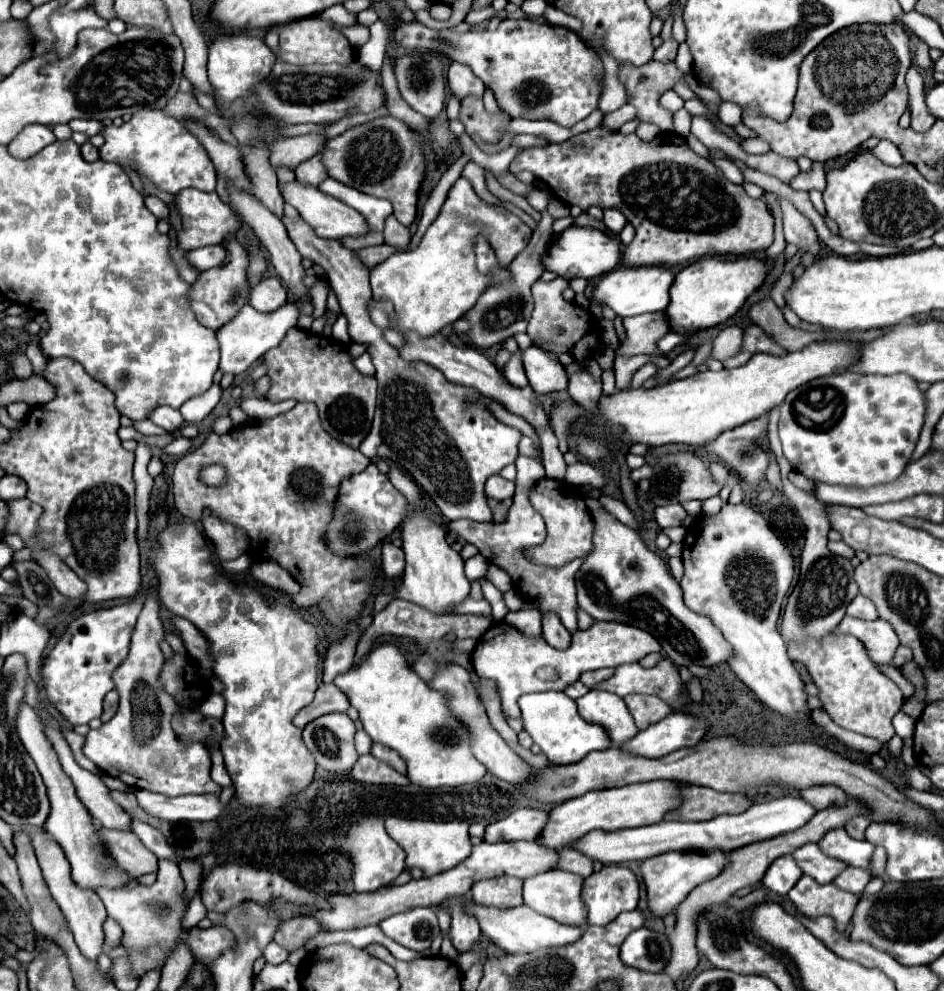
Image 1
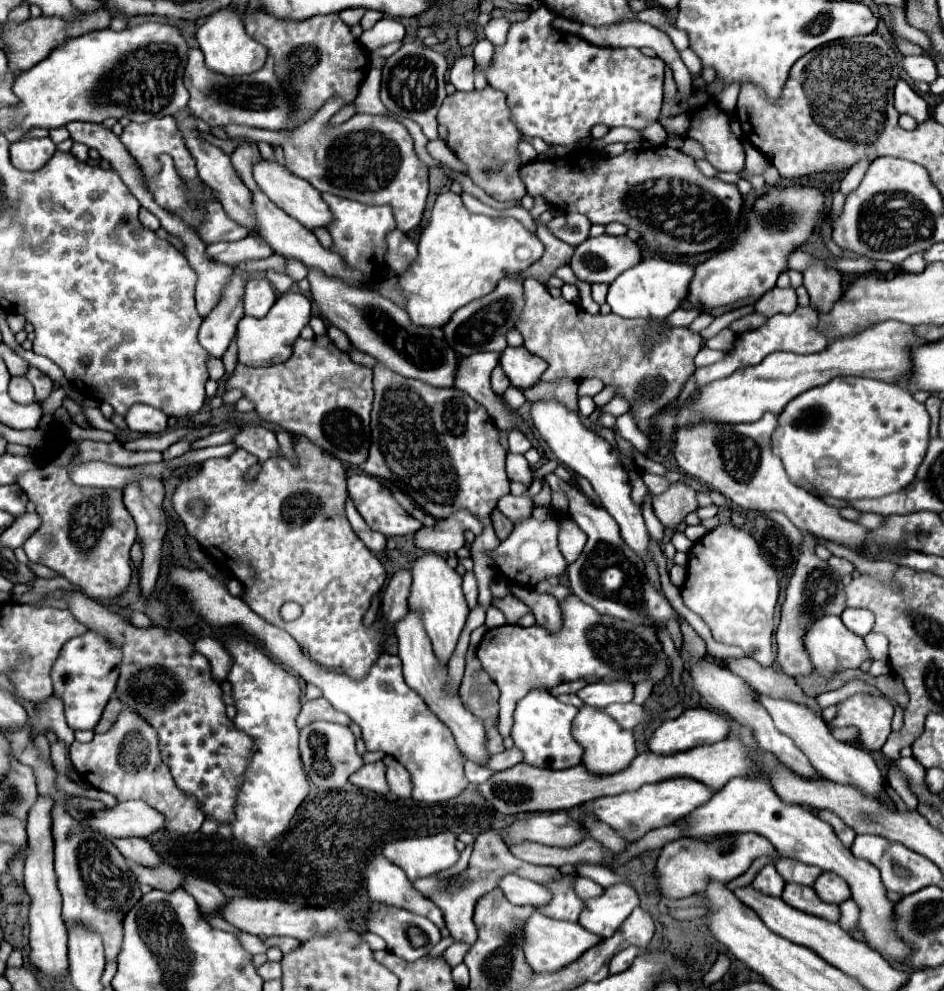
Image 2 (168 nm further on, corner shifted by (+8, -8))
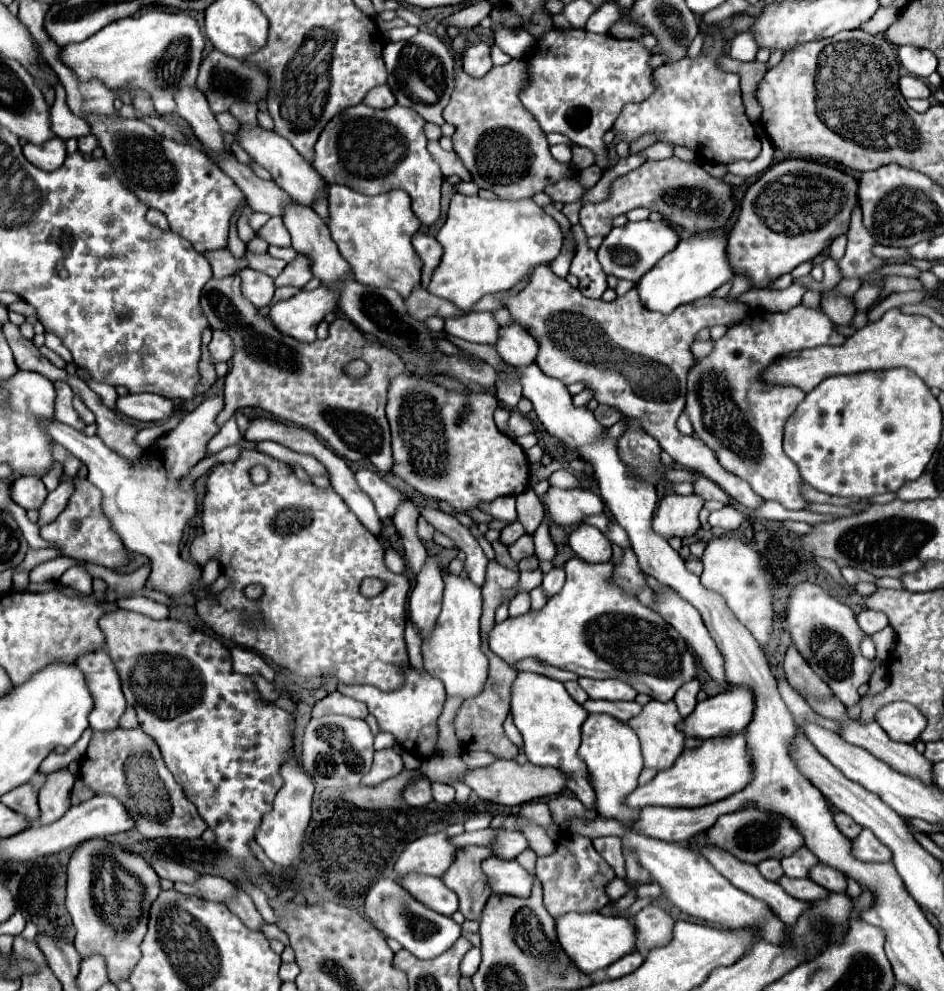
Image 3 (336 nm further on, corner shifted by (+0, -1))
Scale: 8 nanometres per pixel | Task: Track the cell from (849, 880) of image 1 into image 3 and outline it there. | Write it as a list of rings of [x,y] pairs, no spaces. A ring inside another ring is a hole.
[[[818,863],[816,867],[810,869],[808,877],[814,883],[822,885],[824,889],[828,889],[828,891],[836,891],[836,893],[846,891],[846,875],[842,871],[838,871],[838,869],[834,869],[834,867],[830,867],[830,865]]]

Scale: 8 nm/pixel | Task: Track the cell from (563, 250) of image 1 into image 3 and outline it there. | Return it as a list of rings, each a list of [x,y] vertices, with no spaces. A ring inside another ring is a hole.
[[[646,219],[646,221],[638,221],[638,223],[628,223],[624,227],[614,227],[612,233],[604,239],[602,247],[598,249],[598,261],[606,275],[614,275],[618,279],[628,279],[628,281],[636,283],[678,243],[680,243],[680,233],[666,221]]]

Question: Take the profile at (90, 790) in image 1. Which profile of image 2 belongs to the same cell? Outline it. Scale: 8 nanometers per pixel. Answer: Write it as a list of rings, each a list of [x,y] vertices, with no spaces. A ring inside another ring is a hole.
[[[132,836],[132,838],[112,838],[112,844],[120,850],[120,854],[126,858],[126,860],[132,860],[132,862],[140,862],[144,866],[156,866],[160,864],[160,856],[152,850],[150,842],[146,838],[138,838],[138,836]]]

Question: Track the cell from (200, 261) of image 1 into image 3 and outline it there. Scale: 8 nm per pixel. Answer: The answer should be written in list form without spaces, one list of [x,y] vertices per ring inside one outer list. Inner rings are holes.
[[[272,217],[266,225],[264,231],[258,231],[258,235],[262,239],[266,239],[270,245],[278,245],[278,247],[290,247],[290,233],[284,227],[280,217]]]

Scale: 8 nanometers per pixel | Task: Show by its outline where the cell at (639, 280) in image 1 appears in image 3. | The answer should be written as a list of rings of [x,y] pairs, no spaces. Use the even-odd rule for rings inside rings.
[[[708,231],[708,233],[694,233],[688,239],[680,241],[674,251],[664,255],[652,271],[648,271],[638,283],[636,289],[640,291],[640,301],[650,311],[672,313],[678,305],[702,299],[710,295],[726,281],[734,277],[734,269],[728,261],[728,237],[722,231]]]

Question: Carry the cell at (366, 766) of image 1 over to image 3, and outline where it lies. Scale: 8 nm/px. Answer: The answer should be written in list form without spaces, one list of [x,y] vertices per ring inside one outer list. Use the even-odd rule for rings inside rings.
[[[382,749],[376,751],[374,755],[374,765],[368,771],[368,775],[364,775],[362,783],[364,785],[376,785],[382,783],[384,779],[390,779],[392,775],[398,775],[404,769],[402,757],[394,751],[394,749]]]

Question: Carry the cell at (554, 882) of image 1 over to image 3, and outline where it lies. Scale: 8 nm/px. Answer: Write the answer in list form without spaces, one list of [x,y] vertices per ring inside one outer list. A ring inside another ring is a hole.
[[[488,857],[482,861],[482,871],[494,895],[514,895],[514,897],[530,895],[532,877],[516,859],[504,861],[498,857]]]

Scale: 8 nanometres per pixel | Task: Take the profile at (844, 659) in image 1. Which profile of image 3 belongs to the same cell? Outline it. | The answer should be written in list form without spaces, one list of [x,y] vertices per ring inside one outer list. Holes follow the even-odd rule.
[[[890,703],[882,707],[876,713],[876,717],[880,727],[894,741],[904,741],[904,743],[916,743],[928,723],[924,715],[914,705],[908,703]]]

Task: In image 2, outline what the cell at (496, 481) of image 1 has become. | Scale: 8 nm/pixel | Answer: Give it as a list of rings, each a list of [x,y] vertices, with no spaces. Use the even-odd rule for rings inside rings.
[[[506,494],[498,500],[498,510],[508,516],[512,522],[518,522],[520,518],[526,518],[532,514],[534,506],[532,506],[532,500],[530,496],[522,494],[522,496],[512,496],[512,494]]]

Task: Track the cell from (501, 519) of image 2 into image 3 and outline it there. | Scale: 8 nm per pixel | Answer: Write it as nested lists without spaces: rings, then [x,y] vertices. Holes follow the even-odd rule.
[[[514,521],[514,523],[510,523],[510,525],[506,525],[506,527],[502,529],[500,541],[502,541],[504,545],[512,545],[512,543],[514,543],[516,539],[520,539],[524,533],[526,533],[526,531],[524,531],[524,527],[520,525],[520,521]]]

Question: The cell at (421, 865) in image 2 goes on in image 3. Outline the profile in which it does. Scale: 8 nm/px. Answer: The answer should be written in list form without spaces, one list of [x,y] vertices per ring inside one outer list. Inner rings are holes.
[[[444,831],[418,837],[402,851],[394,873],[396,877],[410,873],[442,877],[452,863],[452,853],[456,853],[456,847],[448,841],[448,835]]]

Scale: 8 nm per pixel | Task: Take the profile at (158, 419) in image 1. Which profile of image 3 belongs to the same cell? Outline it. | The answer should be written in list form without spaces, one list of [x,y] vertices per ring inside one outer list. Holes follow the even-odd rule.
[[[128,393],[116,399],[116,407],[120,413],[138,421],[160,421],[174,409],[170,399],[156,393]]]

